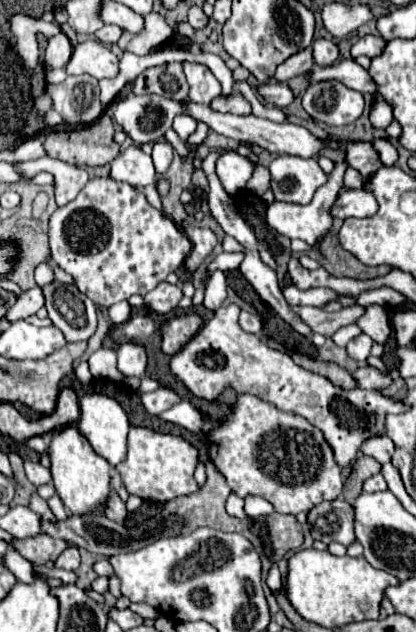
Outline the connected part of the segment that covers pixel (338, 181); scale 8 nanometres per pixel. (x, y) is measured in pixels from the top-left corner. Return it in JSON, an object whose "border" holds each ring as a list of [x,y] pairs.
{"border":[[[345,162],[335,164],[335,170],[329,174],[327,184],[323,184],[323,186],[315,192],[313,200],[311,200],[307,206],[289,204],[289,202],[277,202],[277,200],[271,202],[271,204],[267,206],[267,214],[265,214],[267,224],[269,224],[277,234],[281,234],[281,236],[287,236],[287,238],[291,238],[291,240],[301,238],[301,240],[305,240],[309,246],[313,246],[321,236],[325,236],[325,234],[329,232],[329,228],[331,228],[331,224],[333,224],[333,220],[331,220],[331,206],[333,206],[333,202],[337,200],[337,194],[339,194],[341,186],[343,186],[343,172],[345,172],[345,168],[347,168]]]}

